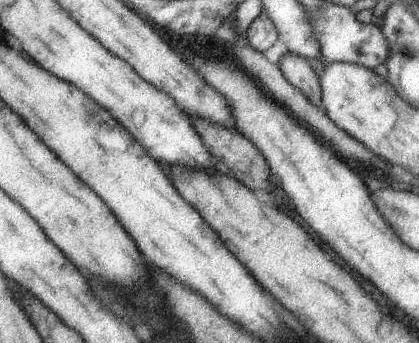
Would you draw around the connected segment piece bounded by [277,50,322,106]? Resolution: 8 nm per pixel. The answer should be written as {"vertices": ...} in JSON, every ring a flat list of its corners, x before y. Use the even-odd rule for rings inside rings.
{"vertices":[[288,50,286,54,280,56,277,65,282,74,290,81,290,84,300,88,303,94,306,94,316,106,322,105,322,88,318,82,318,74,316,74,308,58]]}

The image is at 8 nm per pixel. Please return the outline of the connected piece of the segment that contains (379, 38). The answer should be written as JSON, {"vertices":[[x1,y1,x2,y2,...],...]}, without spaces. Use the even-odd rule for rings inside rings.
{"vertices":[[324,1,324,4,319,8,305,7,304,10,308,14,308,20,310,20,312,30,316,34,316,40,320,44,321,59,324,61,357,64,374,70,388,60,390,50,388,50,388,42,386,42,381,28,359,22,350,7]]}

